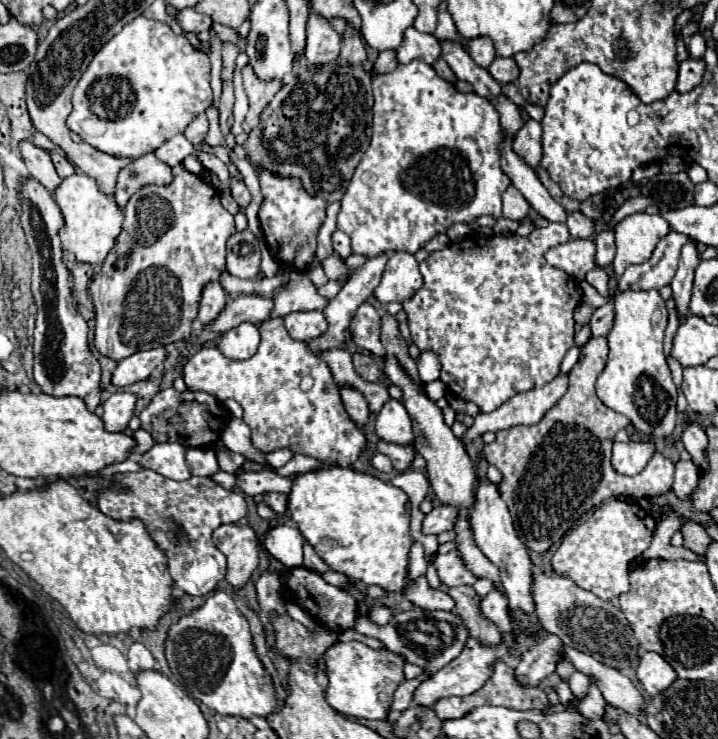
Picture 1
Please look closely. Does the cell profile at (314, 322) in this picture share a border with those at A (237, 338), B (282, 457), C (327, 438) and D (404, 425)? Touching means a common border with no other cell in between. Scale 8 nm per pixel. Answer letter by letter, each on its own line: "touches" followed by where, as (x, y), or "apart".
A: apart
B: apart
C: touches (289, 335)
D: apart

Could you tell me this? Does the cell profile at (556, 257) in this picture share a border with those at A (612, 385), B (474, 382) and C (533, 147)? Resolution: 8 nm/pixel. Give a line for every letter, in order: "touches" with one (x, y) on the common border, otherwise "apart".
A: apart
B: touches (557, 267)
C: apart

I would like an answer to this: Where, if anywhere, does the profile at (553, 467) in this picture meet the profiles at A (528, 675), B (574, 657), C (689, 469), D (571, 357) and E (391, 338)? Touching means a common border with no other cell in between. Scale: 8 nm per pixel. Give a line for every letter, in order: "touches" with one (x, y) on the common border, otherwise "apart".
A: apart
B: apart
C: touches (673, 476)
D: touches (577, 360)
E: apart

